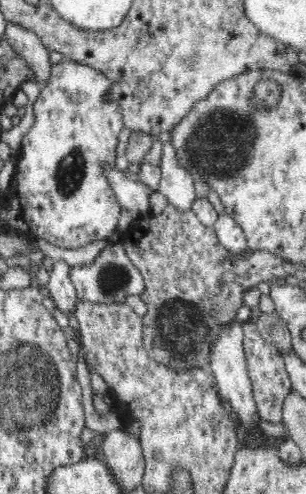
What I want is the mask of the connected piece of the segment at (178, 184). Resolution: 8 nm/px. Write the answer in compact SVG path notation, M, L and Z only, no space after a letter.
M172 142L163 145L161 158L161 179L158 192L161 192L168 202L180 209L181 212L191 210L196 198L194 179L192 175L180 165L176 157L176 148Z

